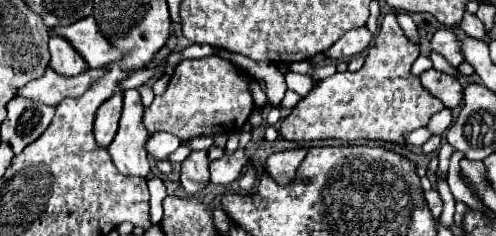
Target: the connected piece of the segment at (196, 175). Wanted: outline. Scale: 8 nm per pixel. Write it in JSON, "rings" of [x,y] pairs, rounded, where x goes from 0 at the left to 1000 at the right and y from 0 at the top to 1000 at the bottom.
{"rings":[[[425,614],[409,640],[389,640],[369,691],[365,691],[365,784],[381,826],[405,809],[421,775],[421,682],[450,665],[454,623]]]}

